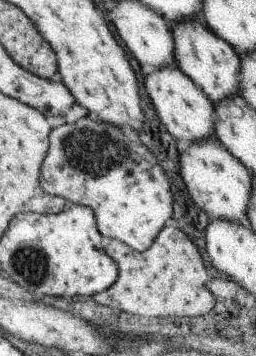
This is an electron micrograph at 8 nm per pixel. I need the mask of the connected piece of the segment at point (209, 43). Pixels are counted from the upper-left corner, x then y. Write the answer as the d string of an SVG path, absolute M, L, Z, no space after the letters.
M200 18L183 19L168 24L172 36L174 62L179 70L196 84L213 103L238 94L240 58L237 52L221 40Z

